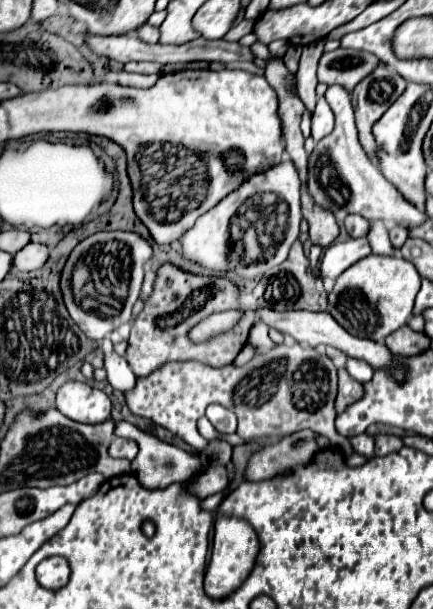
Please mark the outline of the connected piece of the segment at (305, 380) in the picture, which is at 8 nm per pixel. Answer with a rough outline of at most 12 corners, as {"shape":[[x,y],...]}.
{"shape":[[299,343],[171,361],[123,395],[195,449],[211,403],[247,441],[333,425],[337,369]]}

